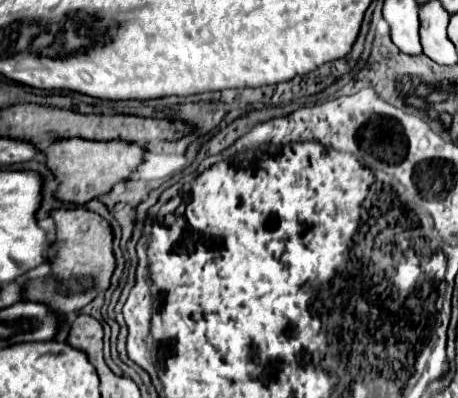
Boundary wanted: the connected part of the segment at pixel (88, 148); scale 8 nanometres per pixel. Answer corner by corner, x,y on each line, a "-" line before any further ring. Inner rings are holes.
84,138
60,140
44,150
48,166
54,168
62,178
62,184
56,190
56,196
64,202
74,202
74,204
84,204
92,198
98,198
100,194
110,192
116,184
126,182
136,172
136,168
144,162
144,154
146,154
146,148
142,144
92,142

